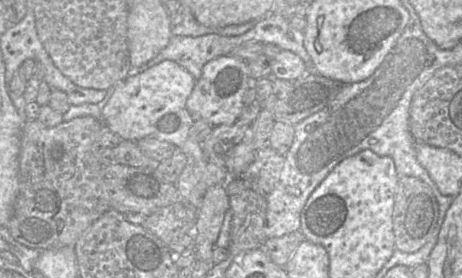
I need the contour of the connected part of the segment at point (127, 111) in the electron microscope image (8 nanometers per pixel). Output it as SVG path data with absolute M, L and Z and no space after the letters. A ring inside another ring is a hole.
M164 60L138 74L129 74L125 80L114 86L109 101L102 109L102 124L123 140L138 142L143 138L155 138L173 143L185 154L187 163L175 186L180 199L188 202L194 188L207 169L208 158L201 144L190 137L190 128L195 119L188 111L186 102L196 80L178 63Z

